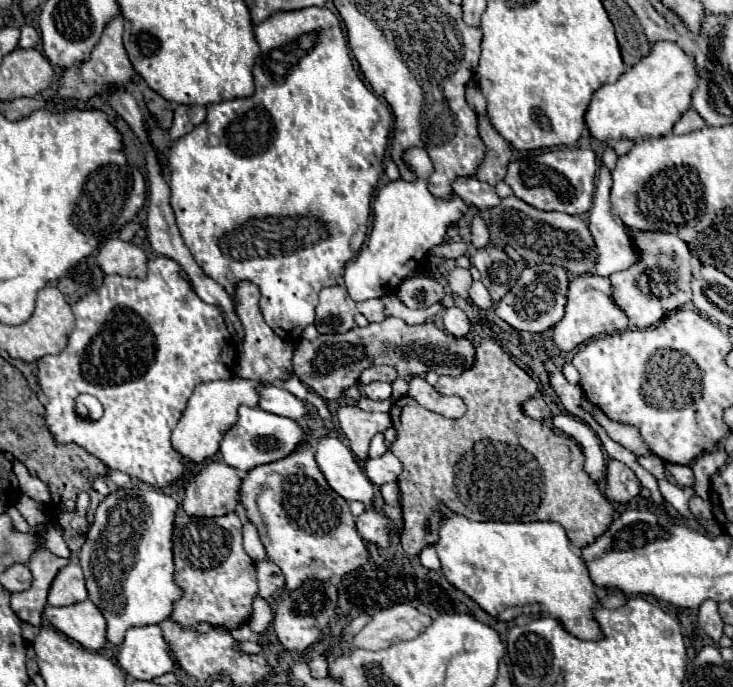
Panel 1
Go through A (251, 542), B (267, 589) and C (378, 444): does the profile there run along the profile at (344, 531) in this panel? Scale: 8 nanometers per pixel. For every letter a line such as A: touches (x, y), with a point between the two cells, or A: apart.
A: touches (258, 534)
B: touches (280, 570)
C: apart

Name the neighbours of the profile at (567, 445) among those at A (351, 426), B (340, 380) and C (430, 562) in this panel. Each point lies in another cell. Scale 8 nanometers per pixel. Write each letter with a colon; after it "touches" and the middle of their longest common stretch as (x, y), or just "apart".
A: touches (390, 419)
B: touches (465, 368)
C: touches (424, 547)

